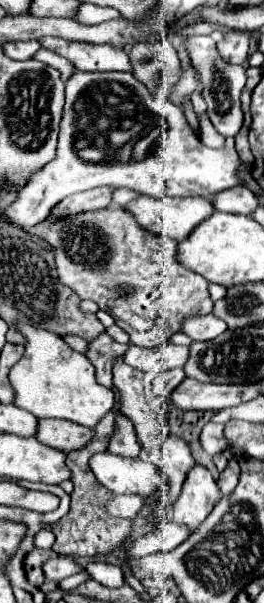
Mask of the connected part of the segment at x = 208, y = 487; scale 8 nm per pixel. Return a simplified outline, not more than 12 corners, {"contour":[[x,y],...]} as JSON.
{"contour":[[194,465],[172,521],[194,533],[220,499],[210,471]]}

